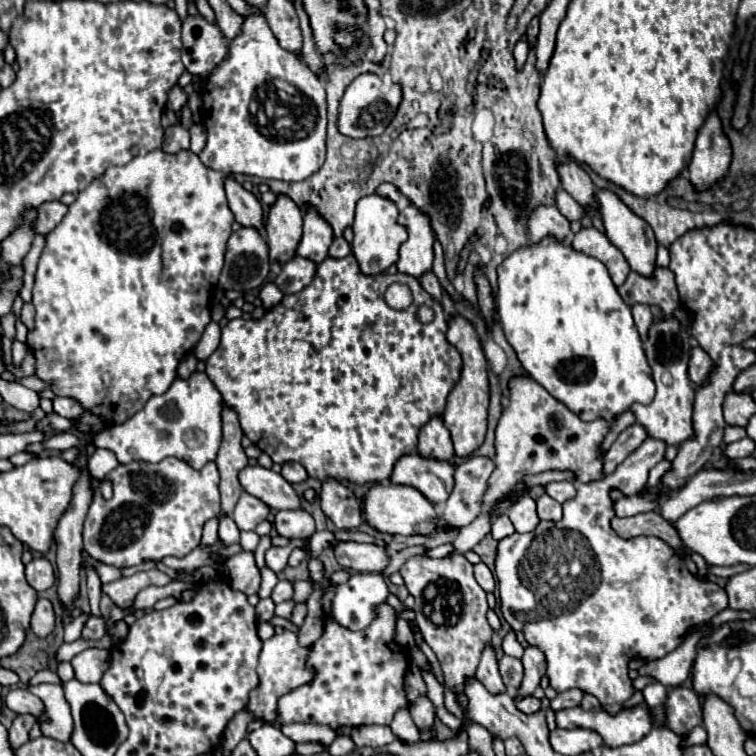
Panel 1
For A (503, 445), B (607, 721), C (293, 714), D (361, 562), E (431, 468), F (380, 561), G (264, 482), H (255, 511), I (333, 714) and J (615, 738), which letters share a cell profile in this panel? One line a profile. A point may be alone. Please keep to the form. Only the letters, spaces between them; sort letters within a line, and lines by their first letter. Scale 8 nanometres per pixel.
A
B J
C I
D F
E
G
H

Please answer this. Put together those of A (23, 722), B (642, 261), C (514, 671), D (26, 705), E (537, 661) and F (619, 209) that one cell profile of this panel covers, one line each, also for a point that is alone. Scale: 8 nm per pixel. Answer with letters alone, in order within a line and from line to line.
A
B F
C
D
E

